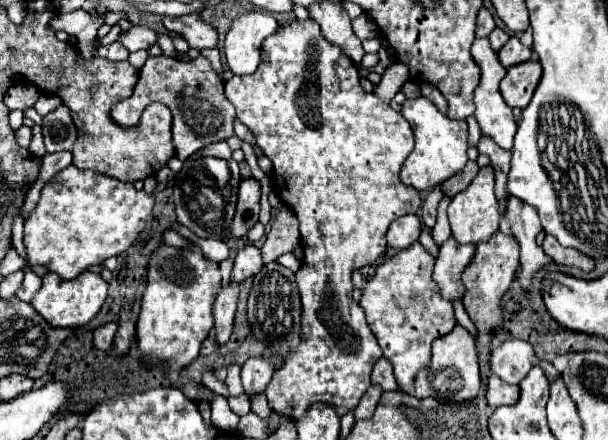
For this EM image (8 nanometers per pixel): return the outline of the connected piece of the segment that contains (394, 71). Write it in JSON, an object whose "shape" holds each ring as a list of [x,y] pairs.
{"shape":[[[395,62],[387,68],[387,72],[383,74],[381,82],[375,86],[375,94],[385,100],[385,102],[391,102],[393,96],[401,90],[401,86],[409,80],[409,68],[401,62]]]}

